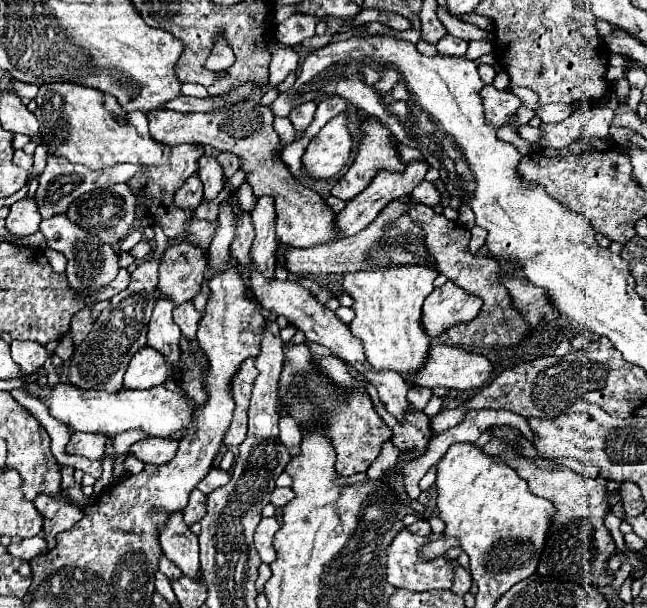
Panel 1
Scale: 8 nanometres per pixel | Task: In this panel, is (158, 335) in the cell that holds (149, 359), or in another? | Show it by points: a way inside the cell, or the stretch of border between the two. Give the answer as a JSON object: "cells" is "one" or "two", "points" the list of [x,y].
{"cells":"two","points":[[146,345],[149,345],[152,349],[157,349],[158,353],[161,353],[166,358],[172,372]]}

